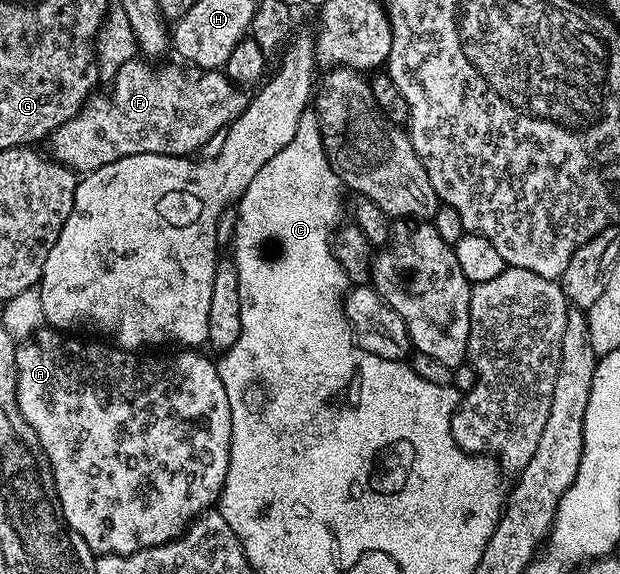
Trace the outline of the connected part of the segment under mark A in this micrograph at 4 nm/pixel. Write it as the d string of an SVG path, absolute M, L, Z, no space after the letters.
M47 325L41 326L35 335L23 340L16 348L16 396L22 417L34 429L42 449L52 466L56 492L60 495L60 508L64 520L86 541L86 545L97 556L129 555L147 547L157 547L171 539L178 539L187 531L192 520L203 515L219 500L230 465L230 401L222 385L219 366L196 349L176 349L173 355L144 353L138 358L137 352L126 351L115 345L104 343L83 343L80 339L64 340L59 330Z

